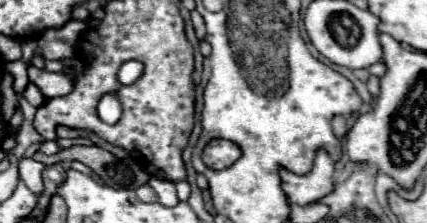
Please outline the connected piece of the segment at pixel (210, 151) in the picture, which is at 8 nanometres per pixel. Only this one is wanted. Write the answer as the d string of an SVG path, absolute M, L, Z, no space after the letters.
M212 140L202 152L202 160L212 170L224 170L240 158L240 148L230 140Z

